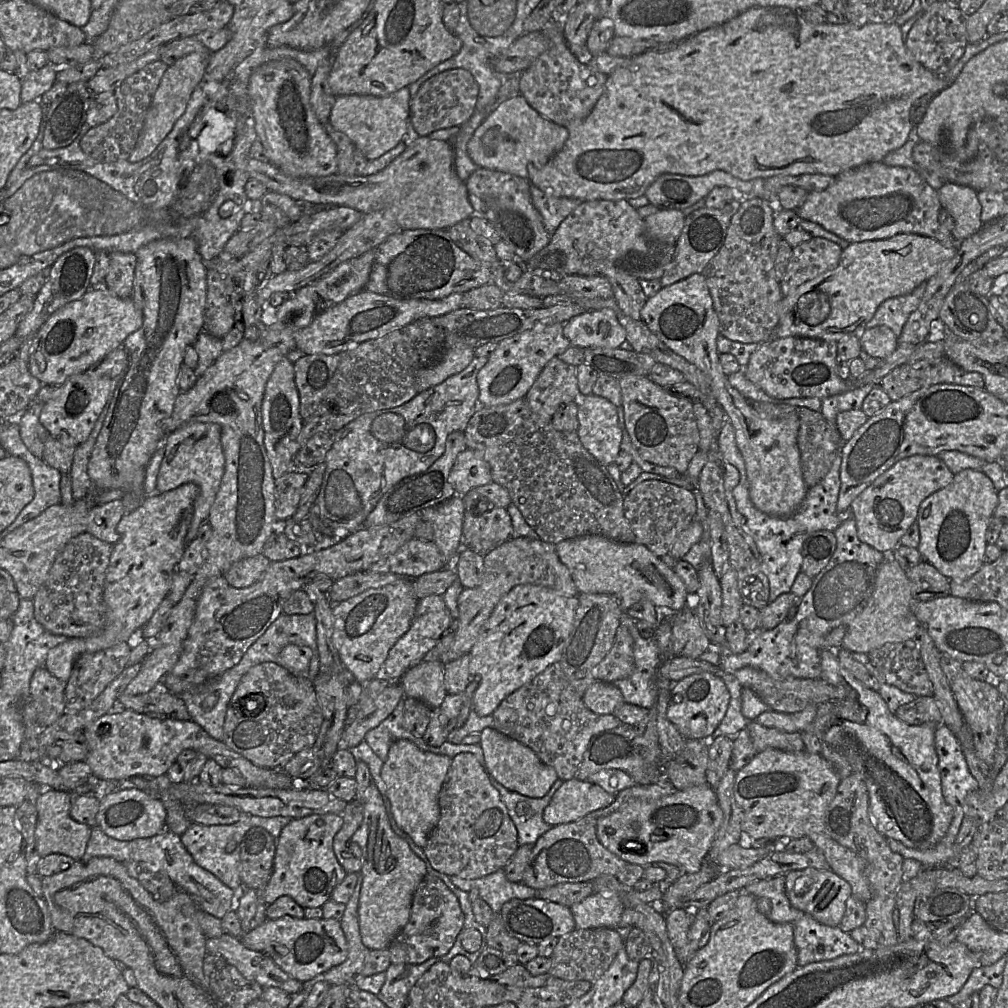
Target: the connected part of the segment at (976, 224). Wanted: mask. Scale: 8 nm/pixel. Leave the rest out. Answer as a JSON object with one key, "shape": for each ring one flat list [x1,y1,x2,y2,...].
{"shape":[[945,183,938,194,942,209,948,211,955,221,952,236,956,241,968,238,983,227,977,191,968,186]]}

